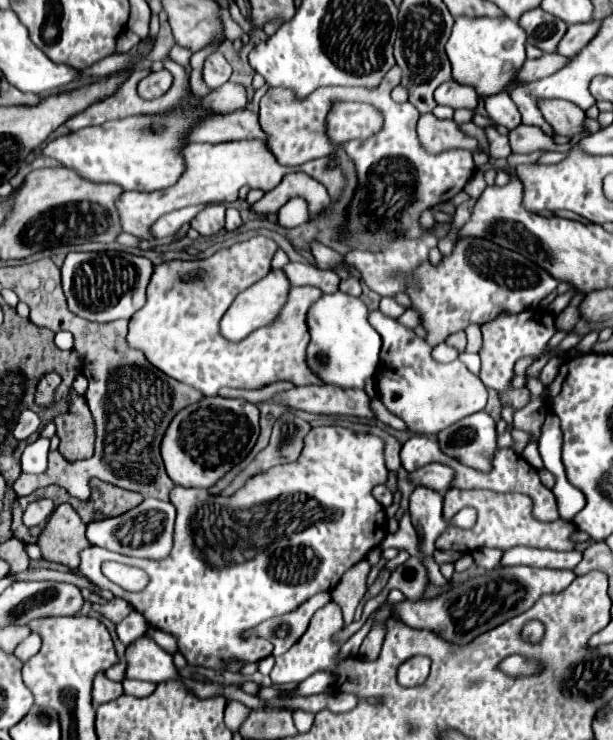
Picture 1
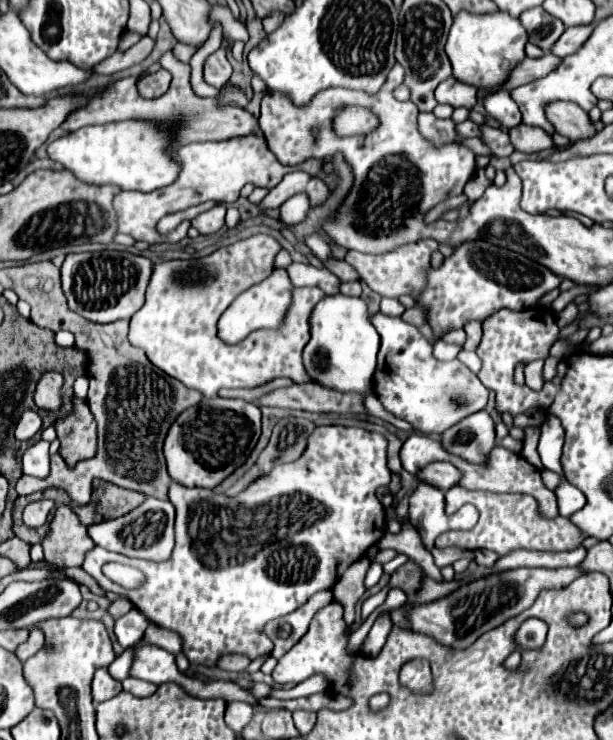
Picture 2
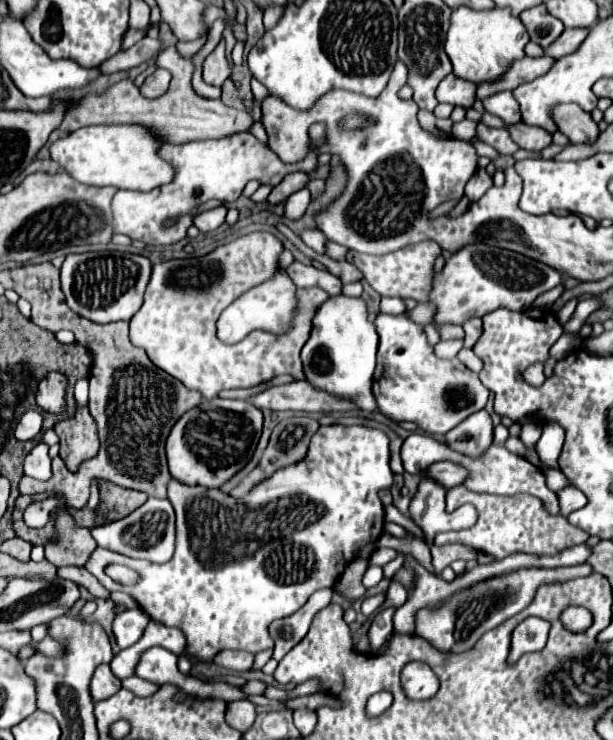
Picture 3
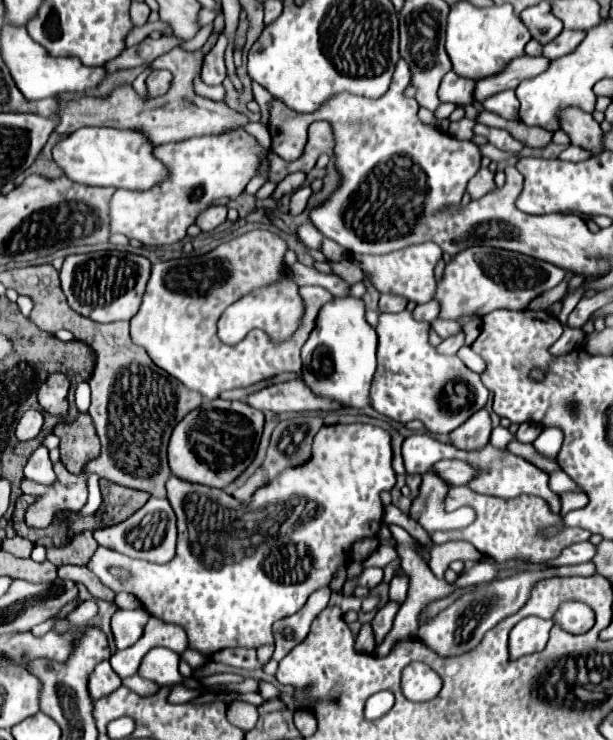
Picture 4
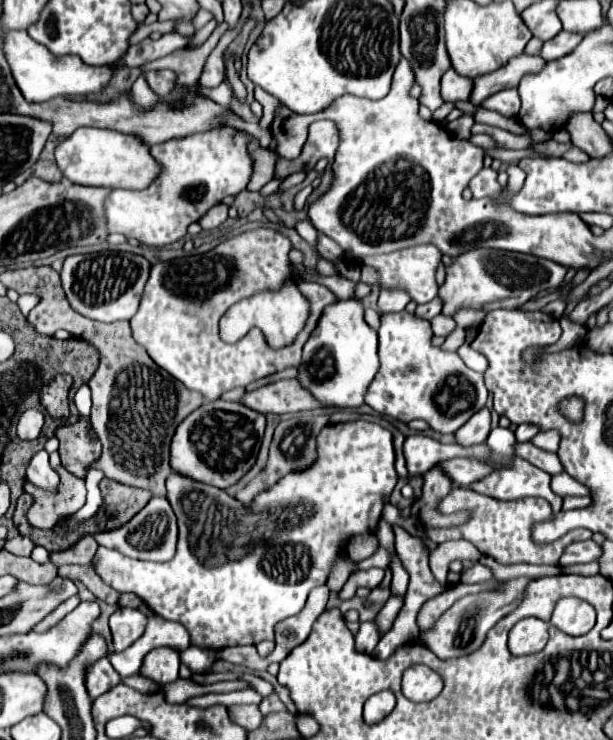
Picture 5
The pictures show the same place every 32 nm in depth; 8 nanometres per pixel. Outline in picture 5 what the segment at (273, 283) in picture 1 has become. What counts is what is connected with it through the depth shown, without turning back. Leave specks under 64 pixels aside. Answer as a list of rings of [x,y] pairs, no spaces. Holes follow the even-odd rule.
[[[284,286],[278,292],[260,292],[252,298],[244,299],[232,305],[220,320],[220,336],[228,343],[240,340],[250,329],[260,328],[270,348],[284,348],[296,340],[302,332],[310,314],[308,300],[298,292],[296,286]]]

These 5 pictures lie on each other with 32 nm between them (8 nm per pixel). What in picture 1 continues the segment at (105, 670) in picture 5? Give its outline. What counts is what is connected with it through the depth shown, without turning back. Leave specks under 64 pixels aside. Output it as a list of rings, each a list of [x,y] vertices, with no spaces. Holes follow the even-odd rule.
[[[98,672],[94,678],[94,688],[92,688],[92,700],[94,706],[110,702],[114,698],[118,698],[122,694],[122,684],[120,682],[112,682],[104,672]]]

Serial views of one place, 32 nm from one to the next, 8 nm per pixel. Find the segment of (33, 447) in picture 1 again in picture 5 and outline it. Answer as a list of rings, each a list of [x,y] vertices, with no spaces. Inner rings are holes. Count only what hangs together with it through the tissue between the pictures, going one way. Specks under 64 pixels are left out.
[[[40,450],[40,452],[30,460],[26,476],[28,476],[28,480],[30,480],[34,486],[38,486],[38,488],[42,488],[44,492],[50,492],[50,494],[54,494],[56,488],[58,488],[58,484],[60,484],[58,474],[56,474],[56,472],[50,468],[50,464],[48,464],[48,452],[46,452],[46,450]]]

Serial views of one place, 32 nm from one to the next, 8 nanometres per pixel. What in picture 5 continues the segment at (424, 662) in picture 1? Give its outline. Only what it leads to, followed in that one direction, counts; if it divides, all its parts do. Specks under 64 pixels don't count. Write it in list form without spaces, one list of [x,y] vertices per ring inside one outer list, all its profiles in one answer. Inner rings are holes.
[[[414,666],[404,672],[402,692],[412,702],[432,700],[442,690],[442,678],[428,666]]]

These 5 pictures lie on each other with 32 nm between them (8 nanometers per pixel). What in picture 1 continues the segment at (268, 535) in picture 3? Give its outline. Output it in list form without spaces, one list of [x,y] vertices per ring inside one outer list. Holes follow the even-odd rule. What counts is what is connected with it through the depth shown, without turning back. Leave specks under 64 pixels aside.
[[[340,426],[312,428],[304,438],[300,460],[274,466],[268,472],[247,480],[236,494],[226,500],[226,506],[232,512],[220,512],[218,494],[210,494],[204,488],[198,490],[176,484],[170,492],[170,502],[176,506],[174,548],[166,560],[154,562],[128,558],[92,546],[82,552],[80,572],[102,590],[110,590],[114,596],[128,600],[150,626],[174,634],[188,664],[218,670],[232,658],[256,662],[272,654],[272,643],[258,636],[242,636],[246,630],[262,624],[264,620],[296,610],[318,592],[332,590],[350,566],[360,562],[370,548],[382,542],[386,536],[386,512],[372,496],[372,490],[378,484],[386,484],[386,480],[388,468],[384,462],[382,438]],[[106,560],[140,564],[150,578],[148,586],[140,592],[126,592],[102,574],[100,566]]]

